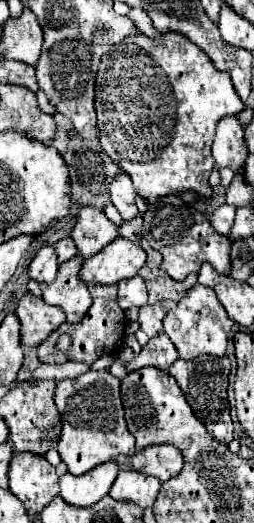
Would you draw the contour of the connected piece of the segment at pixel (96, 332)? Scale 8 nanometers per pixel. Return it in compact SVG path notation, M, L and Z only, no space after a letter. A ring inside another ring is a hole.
M89 284L89 292L91 292L91 298L93 298L93 304L87 310L85 318L81 322L77 322L77 324L63 322L63 326L59 326L59 330L65 330L73 338L71 352L57 352L57 348L55 348L57 334L53 332L47 338L47 342L43 342L43 346L37 346L41 362L57 362L57 364L61 364L61 362L67 362L67 360L81 360L81 362L89 362L91 364L101 354L111 354L117 348L117 344L123 338L123 328L127 324L125 312L117 304L117 284L111 284L111 286Z

